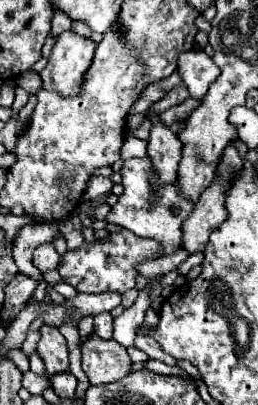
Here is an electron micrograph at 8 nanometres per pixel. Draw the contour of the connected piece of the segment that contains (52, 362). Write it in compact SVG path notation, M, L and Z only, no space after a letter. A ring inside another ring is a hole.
M46 325L40 327L40 341L38 341L38 353L46 363L46 373L66 373L70 367L68 361L68 345L64 335L58 329L46 329Z

